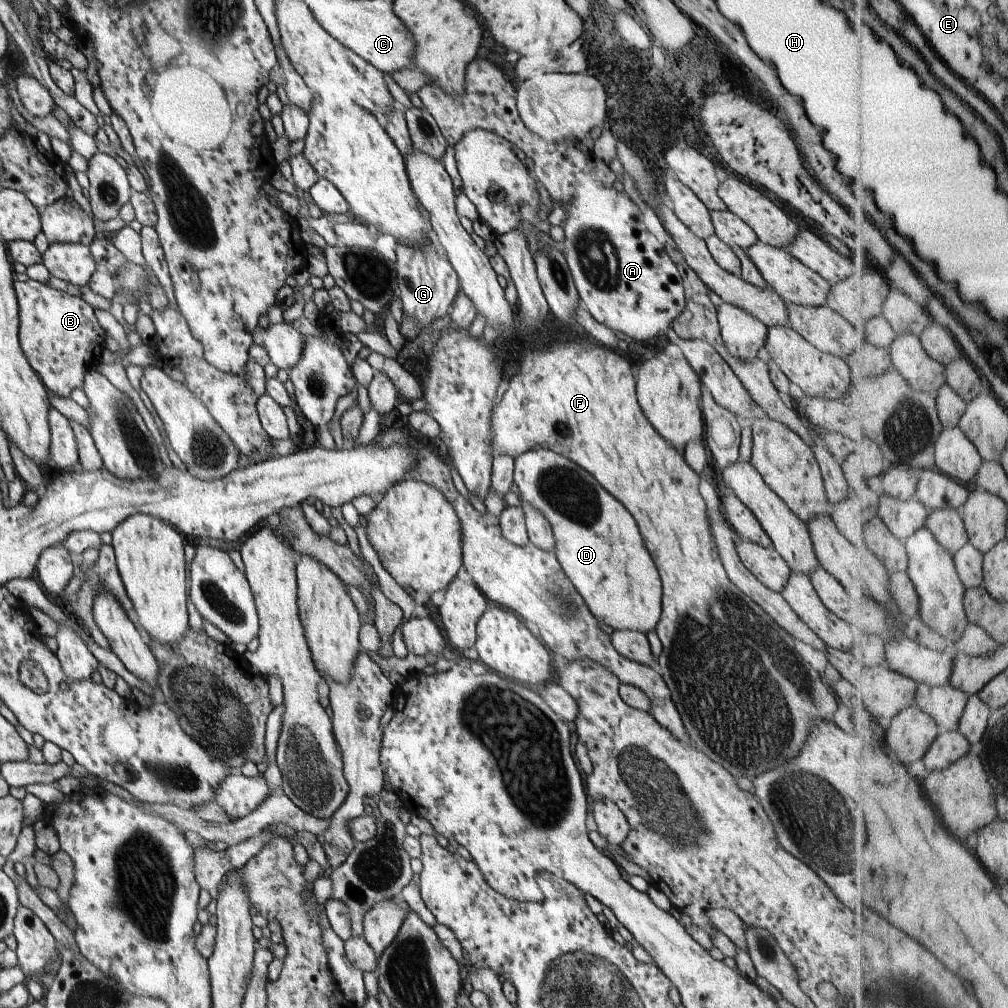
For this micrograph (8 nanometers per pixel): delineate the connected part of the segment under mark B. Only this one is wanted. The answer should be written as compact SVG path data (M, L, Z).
M32 279L26 282L17 280L14 287L20 303L20 344L28 362L48 391L55 392L58 396L70 397L74 388L81 388L84 375L101 363L100 357L106 349L106 332L100 327L92 306L82 297L70 295Z

